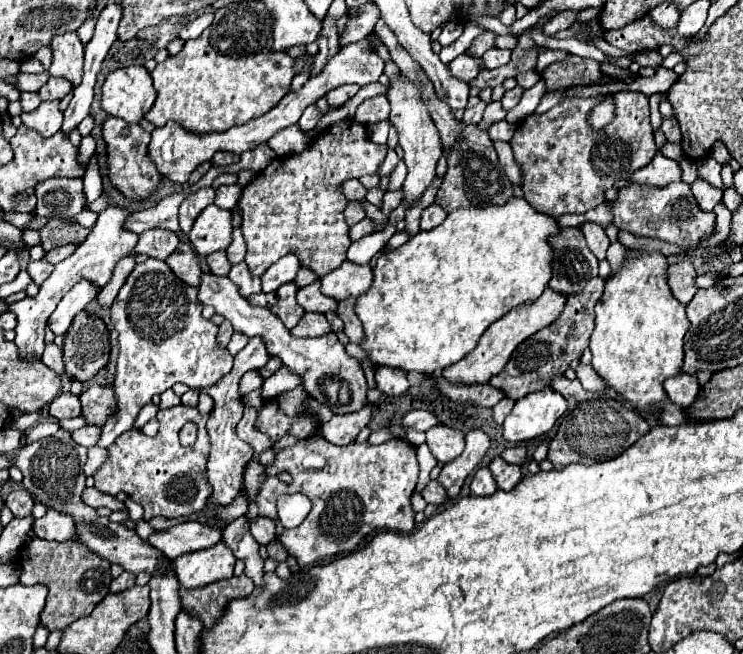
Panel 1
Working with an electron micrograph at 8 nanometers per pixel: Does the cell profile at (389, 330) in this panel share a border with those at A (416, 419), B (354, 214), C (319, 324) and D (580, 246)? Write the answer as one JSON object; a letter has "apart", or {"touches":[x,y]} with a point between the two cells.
{"A":"apart","B":"apart","C":"apart","D":{"touches":[552,255]}}

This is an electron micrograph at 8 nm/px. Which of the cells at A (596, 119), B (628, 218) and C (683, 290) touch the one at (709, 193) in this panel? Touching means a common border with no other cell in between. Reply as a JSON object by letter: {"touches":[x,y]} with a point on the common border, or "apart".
{"A":"apart","B":{"touches":[696,202]},"C":"apart"}

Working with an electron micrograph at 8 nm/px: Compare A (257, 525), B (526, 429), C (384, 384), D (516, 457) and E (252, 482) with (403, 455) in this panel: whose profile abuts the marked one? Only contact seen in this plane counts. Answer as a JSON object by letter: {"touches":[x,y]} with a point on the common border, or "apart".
{"A":{"touches":[271,520]},"B":"apart","C":"apart","D":"apart","E":{"touches":[258,485]}}

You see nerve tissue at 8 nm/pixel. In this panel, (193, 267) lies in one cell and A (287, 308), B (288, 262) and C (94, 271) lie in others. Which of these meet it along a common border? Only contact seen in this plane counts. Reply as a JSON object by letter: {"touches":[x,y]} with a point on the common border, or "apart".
{"A":"apart","B":"apart","C":"apart"}

